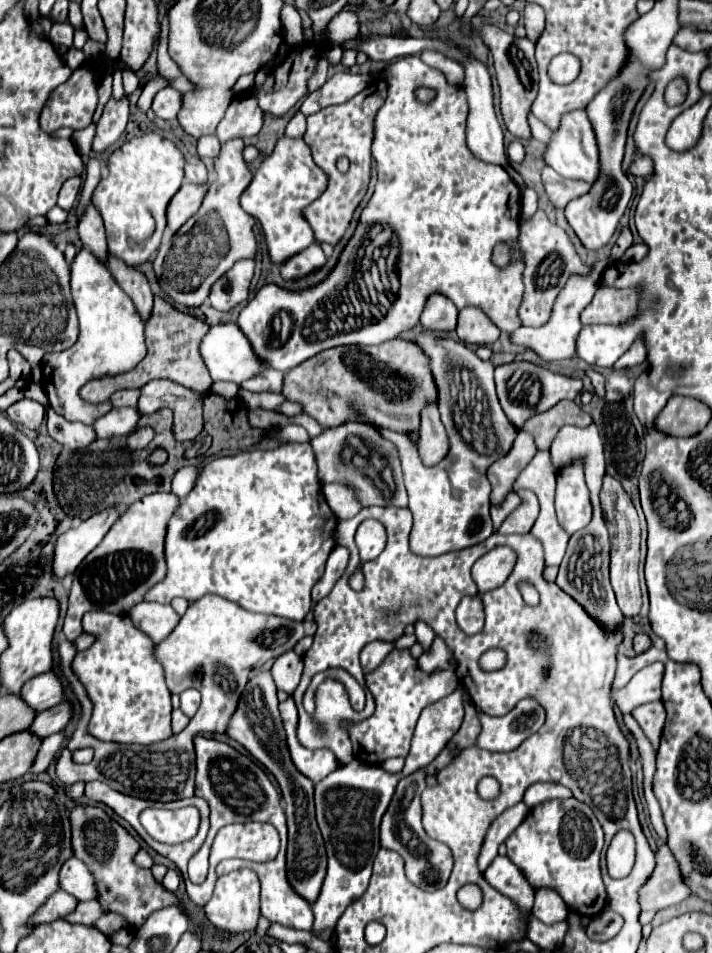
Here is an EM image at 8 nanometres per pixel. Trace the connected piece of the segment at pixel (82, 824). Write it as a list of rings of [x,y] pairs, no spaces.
[[[76,806],[70,816],[72,824],[72,852],[78,860],[82,860],[96,882],[96,900],[106,912],[120,914],[130,930],[136,930],[144,924],[144,920],[166,906],[178,906],[184,914],[188,910],[176,898],[174,892],[168,892],[162,882],[156,882],[152,870],[144,870],[134,862],[140,844],[132,838],[116,820],[108,818],[102,808],[96,806]]]

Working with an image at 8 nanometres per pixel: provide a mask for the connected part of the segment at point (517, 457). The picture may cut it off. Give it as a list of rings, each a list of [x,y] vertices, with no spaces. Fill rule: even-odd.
[[[520,430],[508,456],[500,458],[498,462],[494,462],[488,468],[488,480],[490,480],[492,488],[496,490],[496,502],[492,502],[492,506],[500,506],[504,502],[504,498],[512,492],[516,478],[528,466],[528,462],[536,456],[536,452],[538,452],[538,448],[536,448],[532,434]]]

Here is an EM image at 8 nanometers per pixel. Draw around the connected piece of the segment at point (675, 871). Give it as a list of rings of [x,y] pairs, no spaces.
[[[664,844],[658,848],[656,854],[656,870],[652,878],[648,880],[648,886],[640,890],[640,904],[642,910],[662,910],[674,904],[680,904],[692,894],[690,886],[684,882],[680,864],[670,852],[670,848]]]

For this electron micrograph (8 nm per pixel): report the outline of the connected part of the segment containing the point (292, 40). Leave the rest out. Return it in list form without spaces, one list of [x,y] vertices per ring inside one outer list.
[[[286,2],[286,4],[282,6],[280,20],[282,20],[282,34],[284,34],[284,40],[286,40],[290,46],[296,46],[296,44],[304,42],[304,38],[302,38],[300,14],[298,14],[296,6],[292,6],[292,4]]]

